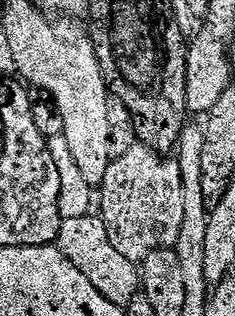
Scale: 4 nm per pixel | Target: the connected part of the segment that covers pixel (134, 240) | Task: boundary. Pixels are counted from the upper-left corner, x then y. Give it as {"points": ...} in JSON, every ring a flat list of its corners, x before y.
{"points":[[133,143,125,154,114,156,107,175,99,187,99,216,106,221,107,231,120,254,141,263,145,257,160,249,172,249,177,245,181,232,185,229,184,181,177,159,166,159,150,145]]}

